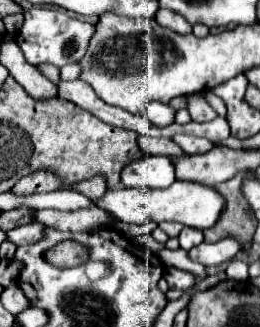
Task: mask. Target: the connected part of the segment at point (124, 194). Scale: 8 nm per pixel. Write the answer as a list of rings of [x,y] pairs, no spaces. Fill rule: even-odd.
[[[175,181],[173,185],[169,185],[167,189],[149,189],[149,187],[141,187],[141,189],[109,189],[101,199],[95,201],[97,207],[113,213],[119,221],[123,223],[147,223],[147,221],[177,221],[181,225],[193,227],[193,229],[209,229],[213,227],[225,205],[225,197],[203,183],[193,183],[193,181]]]

